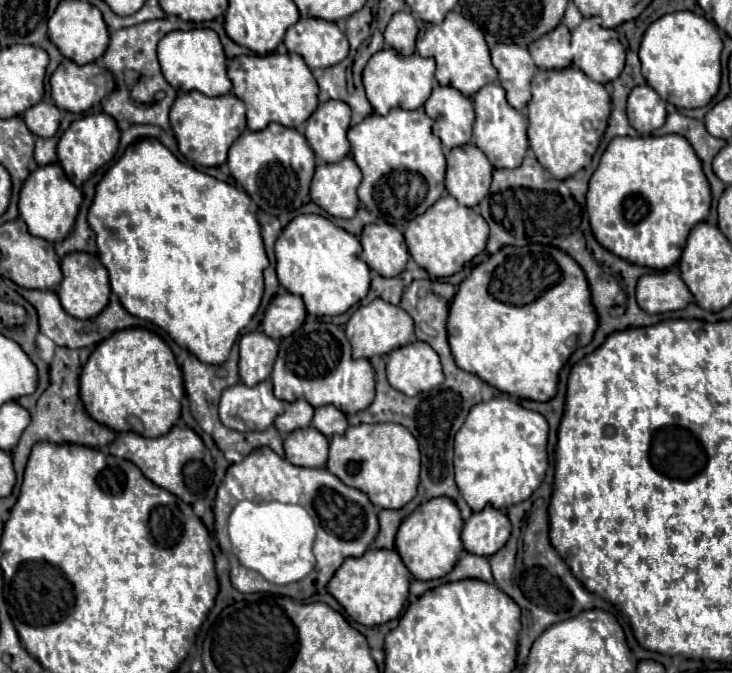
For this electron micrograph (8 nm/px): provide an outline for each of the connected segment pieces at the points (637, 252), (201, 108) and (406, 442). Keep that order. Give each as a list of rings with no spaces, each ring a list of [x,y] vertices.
[[[679,134],[613,138],[589,180],[587,214],[597,242],[619,258],[665,270],[681,258],[691,228],[709,216],[711,188],[701,160]]]
[[[197,90],[177,96],[171,106],[171,126],[179,144],[179,152],[199,166],[219,166],[227,160],[229,146],[245,130],[245,104],[235,94],[209,98]]]
[[[357,424],[349,426],[343,436],[335,434],[329,440],[327,470],[347,486],[365,492],[369,500],[381,508],[403,508],[417,494],[419,466],[419,444],[401,424]]]

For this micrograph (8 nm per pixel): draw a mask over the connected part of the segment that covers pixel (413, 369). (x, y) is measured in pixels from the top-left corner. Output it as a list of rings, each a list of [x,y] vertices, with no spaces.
[[[413,342],[393,350],[387,356],[387,380],[407,396],[431,390],[443,382],[437,352],[427,342]]]

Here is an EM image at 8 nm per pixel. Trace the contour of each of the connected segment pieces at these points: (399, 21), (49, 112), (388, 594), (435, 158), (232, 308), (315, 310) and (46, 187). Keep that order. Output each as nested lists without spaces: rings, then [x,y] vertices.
[[[397,12],[387,28],[385,28],[385,44],[409,56],[415,52],[415,38],[417,38],[417,22],[411,12]]]
[[[39,102],[23,114],[23,120],[35,136],[55,136],[59,130],[61,110],[53,102]]]
[[[367,550],[361,558],[347,558],[327,588],[355,622],[379,626],[399,616],[409,594],[409,570],[397,550]]]
[[[391,110],[387,116],[371,114],[347,132],[353,160],[363,174],[357,188],[359,200],[369,212],[397,228],[423,214],[445,192],[445,156],[431,126],[433,120],[425,110]]]
[[[143,138],[133,142],[133,146],[127,146],[123,156],[105,172],[101,182],[95,186],[95,198],[87,214],[87,222],[91,230],[97,234],[97,248],[99,248],[99,260],[109,272],[111,290],[119,296],[119,302],[125,306],[125,310],[141,320],[149,320],[161,330],[165,330],[181,348],[187,348],[191,354],[195,354],[205,364],[223,364],[239,336],[239,332],[251,322],[253,314],[259,308],[261,296],[263,296],[263,270],[267,268],[269,260],[263,248],[261,238],[261,226],[251,212],[251,198],[235,184],[221,182],[189,164],[179,162],[157,138]]]
[[[321,214],[295,216],[275,244],[277,278],[285,290],[301,296],[313,316],[337,316],[363,300],[369,292],[371,270],[357,236],[335,226]]]
[[[47,164],[33,170],[33,174],[29,174],[29,178],[25,180],[19,194],[19,214],[29,226],[31,234],[37,234],[39,238],[45,238],[49,242],[59,242],[71,232],[81,200],[83,200],[81,190],[69,182],[61,166]]]

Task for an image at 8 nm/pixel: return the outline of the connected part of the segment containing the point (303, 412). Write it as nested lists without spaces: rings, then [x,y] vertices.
[[[305,400],[291,402],[291,404],[287,404],[285,412],[275,420],[275,428],[281,434],[289,434],[297,428],[307,428],[311,424],[313,412],[315,412],[315,408],[309,406],[309,402],[305,402]]]

